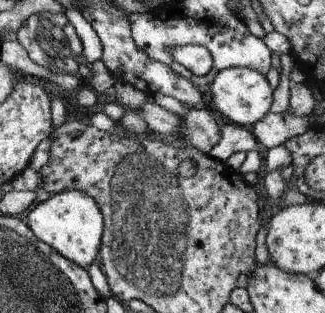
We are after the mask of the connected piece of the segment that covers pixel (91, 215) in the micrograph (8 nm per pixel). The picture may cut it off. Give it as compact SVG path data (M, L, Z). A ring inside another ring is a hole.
M77 189L58 192L49 199L34 204L23 220L37 238L84 269L99 261L104 216L97 201L87 193Z

